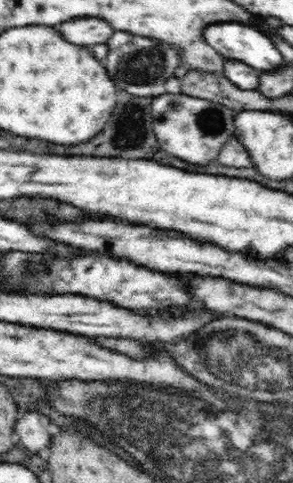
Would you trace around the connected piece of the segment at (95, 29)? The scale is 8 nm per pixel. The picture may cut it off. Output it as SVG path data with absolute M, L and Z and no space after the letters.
M84 18L73 19L56 27L64 40L76 46L92 46L107 44L114 32L113 28L102 19Z

